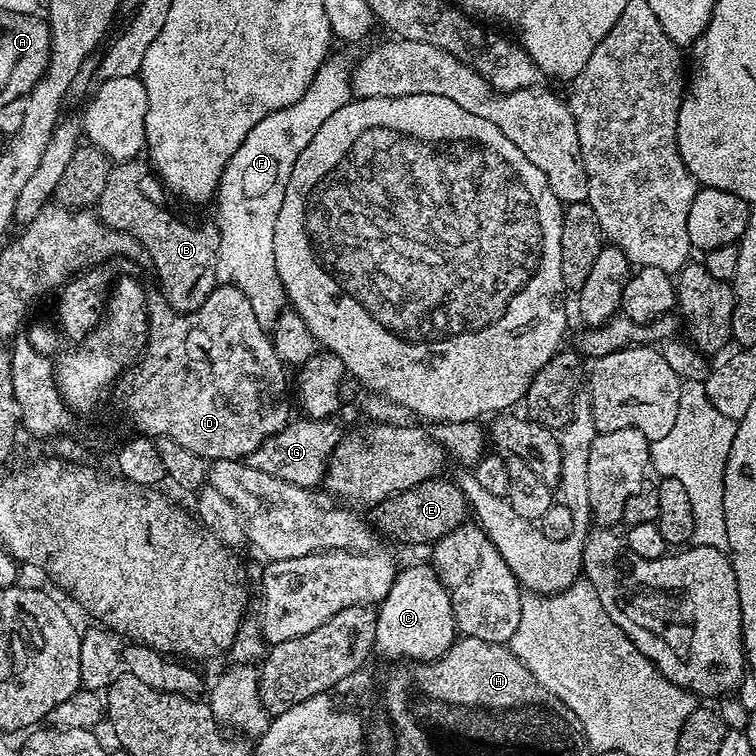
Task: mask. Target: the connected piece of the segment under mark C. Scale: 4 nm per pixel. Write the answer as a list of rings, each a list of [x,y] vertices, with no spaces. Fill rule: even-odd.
[[[427,563],[401,567],[396,573],[396,581],[390,586],[386,598],[380,601],[376,613],[377,653],[389,656],[392,662],[427,662],[437,660],[458,638],[458,629],[450,606],[448,591],[442,586],[436,572]]]

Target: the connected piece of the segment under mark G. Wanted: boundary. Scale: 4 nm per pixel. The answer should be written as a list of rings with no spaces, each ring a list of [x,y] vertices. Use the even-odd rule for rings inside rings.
[[[307,418],[293,419],[285,424],[284,428],[278,430],[272,436],[266,437],[260,443],[255,452],[250,456],[251,463],[256,465],[258,470],[263,470],[265,474],[274,474],[274,478],[282,478],[286,482],[294,482],[294,486],[313,489],[316,484],[319,485],[324,477],[328,466],[328,460],[332,456],[332,451],[342,439],[342,432],[335,428],[331,419],[312,420]]]

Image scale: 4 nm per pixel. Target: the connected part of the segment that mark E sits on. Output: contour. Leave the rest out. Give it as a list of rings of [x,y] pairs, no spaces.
[[[433,478],[423,480],[406,490],[387,496],[379,504],[371,505],[366,519],[377,533],[389,536],[392,540],[409,540],[412,544],[431,545],[445,536],[450,530],[465,521],[470,505],[462,490],[451,479]]]

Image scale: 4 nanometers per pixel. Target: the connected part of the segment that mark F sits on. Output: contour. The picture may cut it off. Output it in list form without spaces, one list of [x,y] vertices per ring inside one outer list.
[[[329,58],[314,74],[314,82],[294,102],[294,106],[286,106],[258,122],[250,134],[234,150],[234,158],[226,166],[226,170],[220,179],[220,187],[214,197],[216,204],[215,222],[216,229],[220,231],[220,241],[218,242],[218,258],[216,259],[216,279],[225,284],[233,284],[246,298],[250,298],[250,306],[254,306],[254,314],[265,326],[275,325],[276,317],[280,315],[286,304],[284,295],[284,284],[280,281],[280,275],[274,262],[274,226],[278,222],[278,210],[282,210],[282,198],[286,198],[286,186],[290,182],[292,167],[297,158],[306,150],[310,138],[342,106],[346,106],[353,99],[352,82],[350,79],[349,61],[335,60]]]

